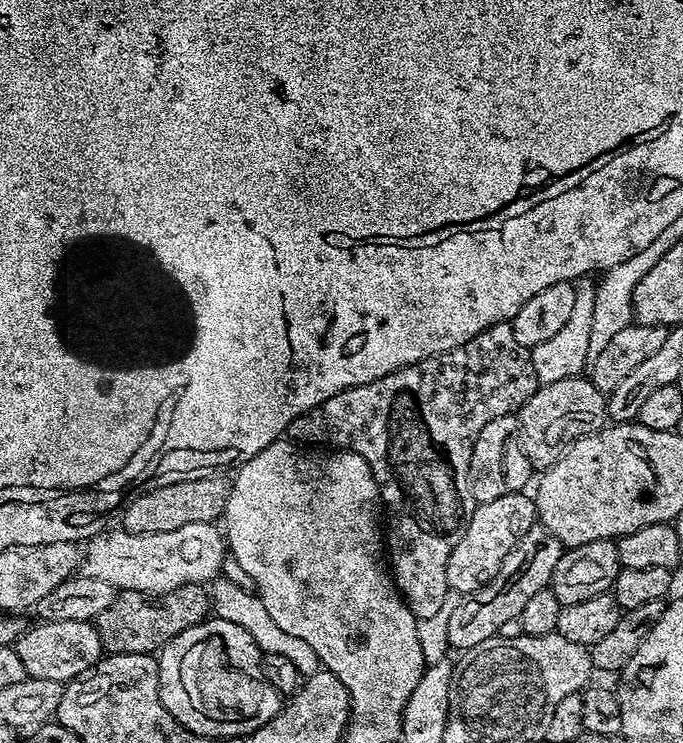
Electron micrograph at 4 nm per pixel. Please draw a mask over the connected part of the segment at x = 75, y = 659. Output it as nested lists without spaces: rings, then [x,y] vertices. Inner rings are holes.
[[[46,620],[36,625],[25,627],[24,633],[17,638],[14,649],[28,676],[50,678],[67,682],[75,676],[90,670],[102,658],[102,649],[95,623],[87,620],[78,622],[58,622]]]

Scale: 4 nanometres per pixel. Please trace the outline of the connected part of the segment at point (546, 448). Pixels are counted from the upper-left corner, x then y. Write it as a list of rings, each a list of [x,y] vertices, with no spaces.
[[[579,374],[562,378],[561,381],[540,384],[518,413],[522,450],[532,469],[543,470],[554,466],[569,444],[605,427],[607,415],[605,393],[600,392],[587,375]]]

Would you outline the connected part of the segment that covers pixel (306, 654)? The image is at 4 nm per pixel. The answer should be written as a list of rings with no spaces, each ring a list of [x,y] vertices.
[[[221,574],[210,584],[210,608],[215,619],[234,622],[234,626],[242,626],[242,630],[246,630],[246,634],[250,634],[250,638],[254,638],[261,653],[283,654],[285,658],[290,658],[290,662],[294,662],[294,666],[298,666],[301,677],[307,678],[314,675],[315,672],[321,671],[322,665],[318,654],[314,654],[314,650],[310,650],[310,646],[306,646],[306,642],[302,642],[302,638],[293,638],[290,634],[286,634],[286,630],[280,629],[274,623],[274,618],[270,618],[266,606],[262,606],[255,591],[249,590],[247,587],[244,589],[242,585],[227,580],[226,576]]]

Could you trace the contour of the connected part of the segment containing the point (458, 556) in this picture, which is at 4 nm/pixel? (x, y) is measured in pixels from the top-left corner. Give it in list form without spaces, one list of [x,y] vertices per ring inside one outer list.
[[[524,492],[506,494],[506,498],[494,498],[494,502],[476,504],[462,538],[458,538],[458,546],[454,546],[450,554],[450,562],[446,562],[446,582],[449,589],[467,594],[477,592],[482,586],[489,584],[494,574],[498,574],[506,554],[510,554],[521,536],[532,531],[537,520],[536,501]]]

